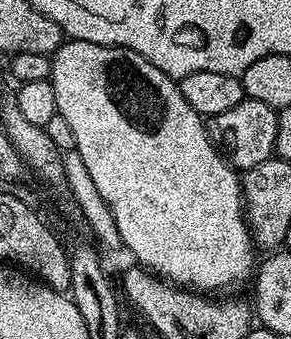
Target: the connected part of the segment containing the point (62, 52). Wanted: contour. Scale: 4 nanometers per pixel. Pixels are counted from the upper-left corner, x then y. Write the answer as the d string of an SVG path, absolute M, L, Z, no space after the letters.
M66 39L57 47L52 57L53 65L49 81L55 90L55 106L57 115L67 118L71 126L71 134L75 134L75 151L83 158L83 166L87 166L87 174L91 174L91 182L95 182L95 190L107 202L111 210L111 218L115 218L115 226L119 226L119 238L124 251L134 256L140 267L148 268L150 272L158 274L162 279L174 286L186 290L212 292L215 288L229 288L232 284L241 284L252 277L255 272L253 252L255 245L249 234L249 227L245 218L244 201L241 195L241 176L238 169L228 163L219 151L206 121L198 116L191 106L187 106L187 98L183 98L178 81L172 76L163 74L159 66L151 66L147 58L135 54L129 48L109 48L105 44L83 42L82 40Z

